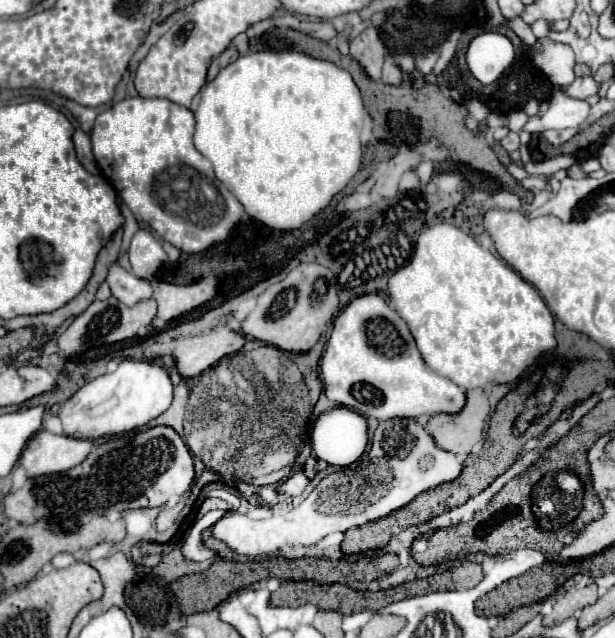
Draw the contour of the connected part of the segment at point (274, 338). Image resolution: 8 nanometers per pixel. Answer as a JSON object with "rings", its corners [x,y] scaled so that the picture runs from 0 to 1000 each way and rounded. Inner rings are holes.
{"rings":[[[491,412],[468,434],[449,447],[439,447],[423,466],[416,481],[393,503],[390,516],[420,534],[446,541],[472,553],[501,553],[533,513],[543,487],[550,484],[550,459],[543,440],[533,434],[533,422],[514,412]]]}

